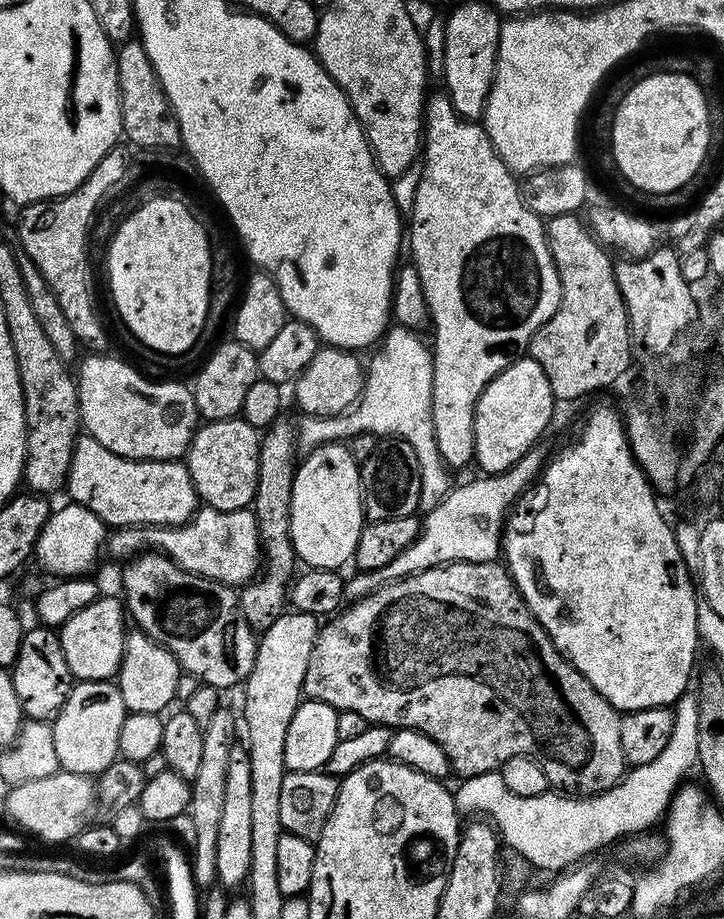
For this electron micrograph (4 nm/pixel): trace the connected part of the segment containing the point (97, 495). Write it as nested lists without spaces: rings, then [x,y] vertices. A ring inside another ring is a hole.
[[[81,435],[74,446],[70,462],[66,492],[69,492],[71,503],[81,504],[93,511],[106,526],[126,528],[129,526],[175,526],[187,524],[198,511],[196,487],[190,478],[187,463],[180,460],[131,460],[122,458],[106,446],[102,446],[92,436]]]

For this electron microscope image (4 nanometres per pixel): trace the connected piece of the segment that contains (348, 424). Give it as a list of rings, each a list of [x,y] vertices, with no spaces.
[[[389,327],[378,347],[371,353],[372,365],[369,363],[366,368],[364,393],[354,407],[342,416],[301,415],[300,424],[298,420],[294,428],[294,444],[301,453],[307,454],[323,444],[347,442],[360,432],[372,432],[377,438],[388,437],[410,442],[410,446],[414,446],[414,454],[418,454],[418,466],[422,474],[419,511],[427,514],[442,502],[449,488],[453,487],[454,479],[434,438],[432,352],[429,345],[423,344],[416,336],[419,335],[411,328]]]

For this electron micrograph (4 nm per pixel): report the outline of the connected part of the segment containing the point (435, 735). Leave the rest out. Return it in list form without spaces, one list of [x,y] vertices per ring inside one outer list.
[[[491,560],[440,564],[430,570],[403,576],[400,580],[381,583],[375,592],[361,596],[349,604],[352,605],[348,609],[345,607],[339,614],[333,615],[325,623],[329,624],[325,628],[323,625],[317,631],[304,679],[304,696],[307,699],[326,702],[337,712],[354,710],[362,714],[362,718],[366,718],[369,725],[382,724],[385,728],[393,730],[409,728],[428,735],[445,752],[451,771],[455,774],[457,772],[460,776],[484,776],[487,772],[495,773],[508,759],[529,756],[538,760],[542,770],[546,770],[546,778],[553,789],[577,798],[595,796],[597,792],[610,790],[624,776],[626,765],[622,754],[621,713],[606,697],[598,694],[598,690],[594,690],[590,681],[556,649],[544,627],[526,606],[522,594],[516,589],[516,584],[503,563]]]

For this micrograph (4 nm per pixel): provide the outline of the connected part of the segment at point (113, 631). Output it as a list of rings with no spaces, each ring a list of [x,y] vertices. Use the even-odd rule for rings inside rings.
[[[107,594],[101,595],[82,610],[78,610],[78,614],[71,616],[59,629],[62,654],[66,654],[66,666],[70,666],[77,681],[112,680],[119,673],[124,657],[126,612],[121,601],[117,600]]]

